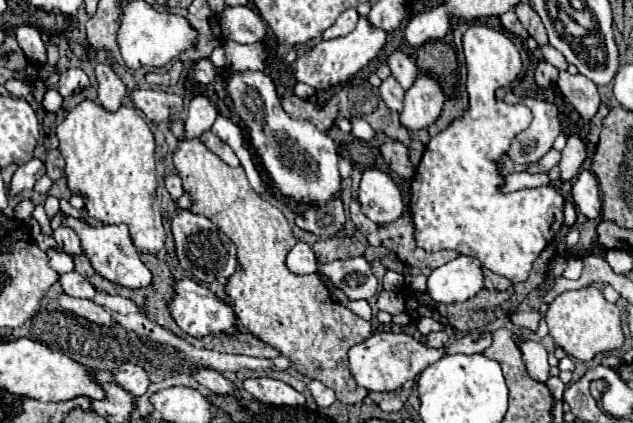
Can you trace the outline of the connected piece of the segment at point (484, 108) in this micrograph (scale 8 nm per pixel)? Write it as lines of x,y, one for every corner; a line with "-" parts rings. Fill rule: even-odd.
473,94
473,98
469,98
469,106
463,110
461,118
453,120
445,130
441,130
437,136
433,136
429,140
429,144
425,146
425,152
423,152
423,158
415,170
415,176
411,180
411,216
413,216
413,226
415,226
415,242
419,248
423,248
425,252
439,252
439,250
455,250
459,254
469,254
469,256
477,256
483,266
499,276
505,276
507,280
511,280
513,284
519,284
519,282
525,282
529,272
531,272
531,266
533,262
537,260
537,256
543,252
543,248
553,242
555,238
555,232
561,228
563,224
563,196
553,188
553,186
539,186
539,188
527,188
527,190
519,190
519,192
501,192
499,186
505,184
505,176
501,174
501,158
505,156
505,152
509,150
509,144
511,140
523,132
533,120
533,114
529,108
525,105
505,104
503,100
497,100
495,94

